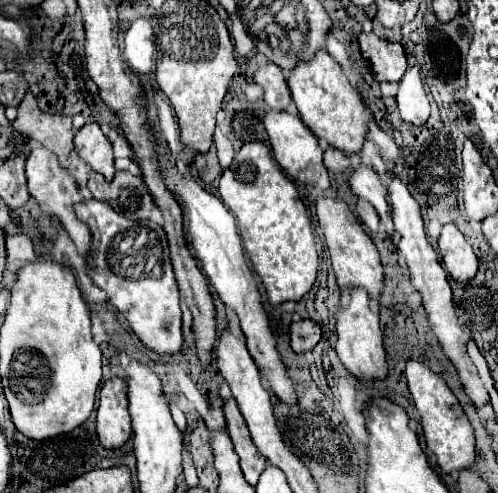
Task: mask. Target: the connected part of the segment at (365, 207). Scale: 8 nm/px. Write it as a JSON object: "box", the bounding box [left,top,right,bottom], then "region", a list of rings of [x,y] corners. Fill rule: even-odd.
{"box":[356,198,380,234],"region":[[[360,198],[358,204],[356,204],[356,212],[358,212],[360,220],[370,228],[372,234],[376,234],[380,230],[380,216],[378,216],[378,212],[376,212],[376,208],[372,204],[368,204],[366,200]]]}

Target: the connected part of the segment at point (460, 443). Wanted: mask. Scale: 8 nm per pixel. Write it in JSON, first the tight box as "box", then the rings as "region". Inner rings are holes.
{"box":[406,360,476,474],"region":[[[418,360],[406,362],[406,378],[408,378],[408,390],[412,394],[414,406],[420,412],[420,422],[422,422],[426,444],[436,454],[438,466],[442,468],[442,472],[450,474],[454,470],[468,468],[476,456],[474,432],[472,432],[472,426],[464,414],[460,402],[456,400],[456,396],[448,388],[448,384]]]}

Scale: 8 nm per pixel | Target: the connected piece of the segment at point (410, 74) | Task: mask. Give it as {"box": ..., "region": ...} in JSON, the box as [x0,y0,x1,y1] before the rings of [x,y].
{"box":[396,66,430,126],"region":[[[408,66],[404,78],[400,80],[400,88],[396,94],[400,116],[406,122],[412,122],[416,126],[422,126],[430,116],[430,102],[426,98],[424,82],[420,78],[420,72]]]}

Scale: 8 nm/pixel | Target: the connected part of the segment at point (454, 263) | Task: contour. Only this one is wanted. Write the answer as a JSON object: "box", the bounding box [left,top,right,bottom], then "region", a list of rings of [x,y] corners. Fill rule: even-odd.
{"box":[438,224,478,282],"region":[[[446,224],[442,228],[438,246],[440,246],[440,258],[444,262],[444,268],[450,272],[450,276],[456,282],[468,282],[476,276],[478,258],[472,246],[466,242],[462,232],[454,224]]]}

